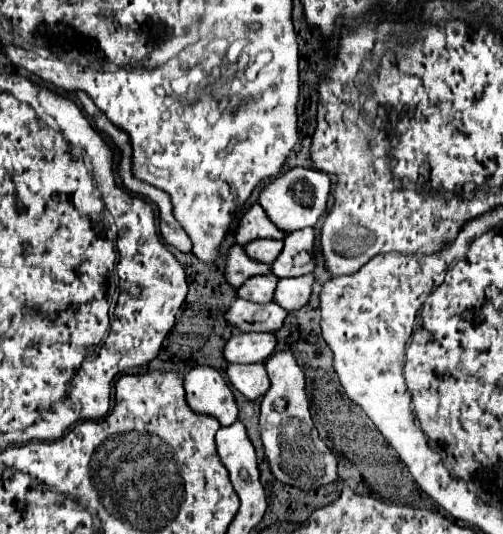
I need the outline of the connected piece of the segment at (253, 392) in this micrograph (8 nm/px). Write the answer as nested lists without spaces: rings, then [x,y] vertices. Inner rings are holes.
[[[263,363],[253,365],[227,365],[227,377],[237,391],[247,399],[263,397],[269,389],[269,377]]]

